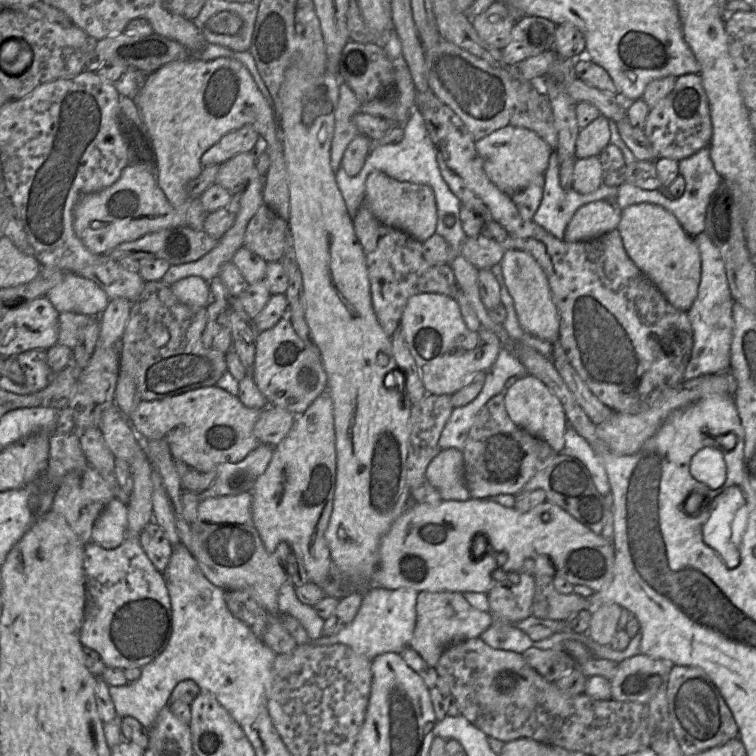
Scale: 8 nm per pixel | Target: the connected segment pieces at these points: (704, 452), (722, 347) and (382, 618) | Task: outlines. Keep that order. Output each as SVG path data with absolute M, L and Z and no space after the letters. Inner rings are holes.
M711 447L700 450L691 460L690 473L710 489L720 488L726 479L726 465L722 453Z
M705 232L694 237L694 241L701 256L701 280L697 297L687 312L693 329L694 343L691 358L684 374L685 380L729 372L734 328L734 300L727 280L725 262L720 251Z
M372 585L364 593L361 607L352 622L332 636L321 636L311 642L322 646L344 644L370 660L386 652L399 654L409 646L413 637L417 596L418 592L413 589L389 590Z

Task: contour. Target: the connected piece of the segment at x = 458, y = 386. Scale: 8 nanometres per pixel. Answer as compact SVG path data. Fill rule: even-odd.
M438 293L410 297L400 327L427 395L452 395L460 391L476 374L487 372L503 348L497 335L484 327L471 331L463 320L456 299Z

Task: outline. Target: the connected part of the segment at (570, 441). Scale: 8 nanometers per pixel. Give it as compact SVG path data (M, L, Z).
M570 424L565 432L565 444L562 453L578 458L588 468L598 492L605 496L611 491L608 475L601 458L591 445Z

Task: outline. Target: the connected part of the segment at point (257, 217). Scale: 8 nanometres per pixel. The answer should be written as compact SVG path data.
M262 204L247 225L243 246L267 263L281 262L287 233L287 221Z

